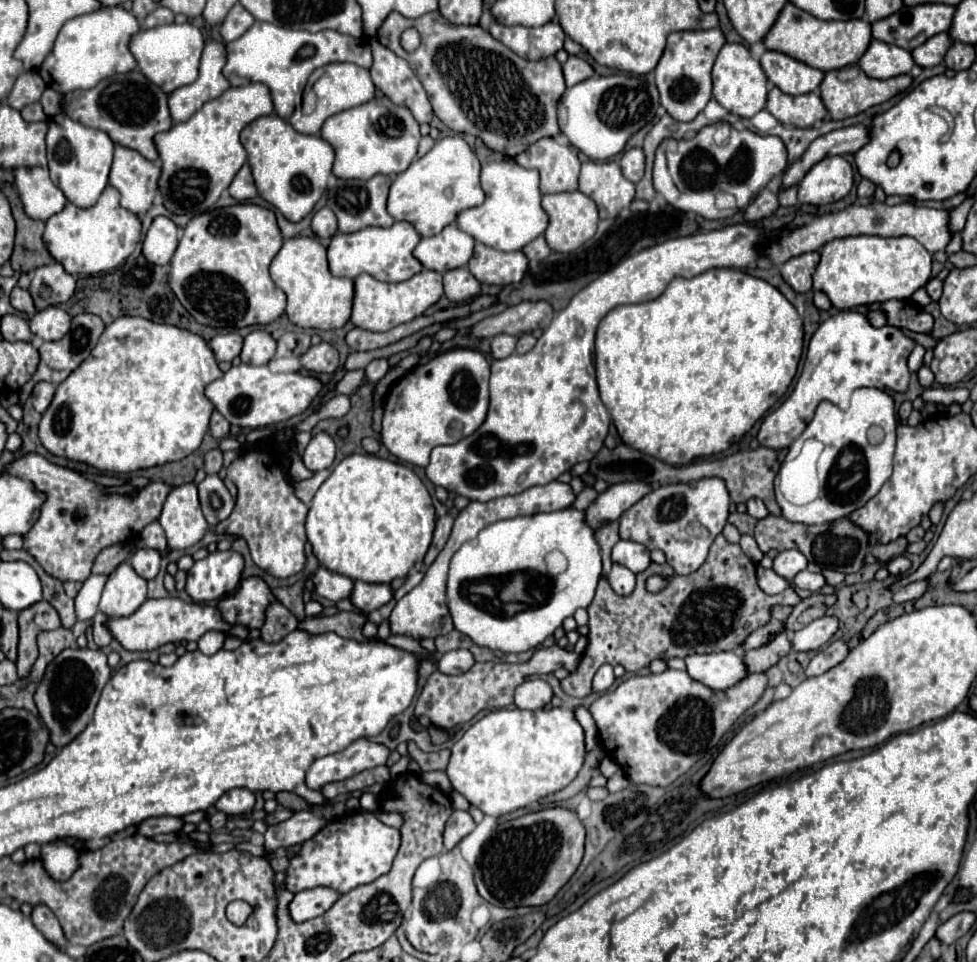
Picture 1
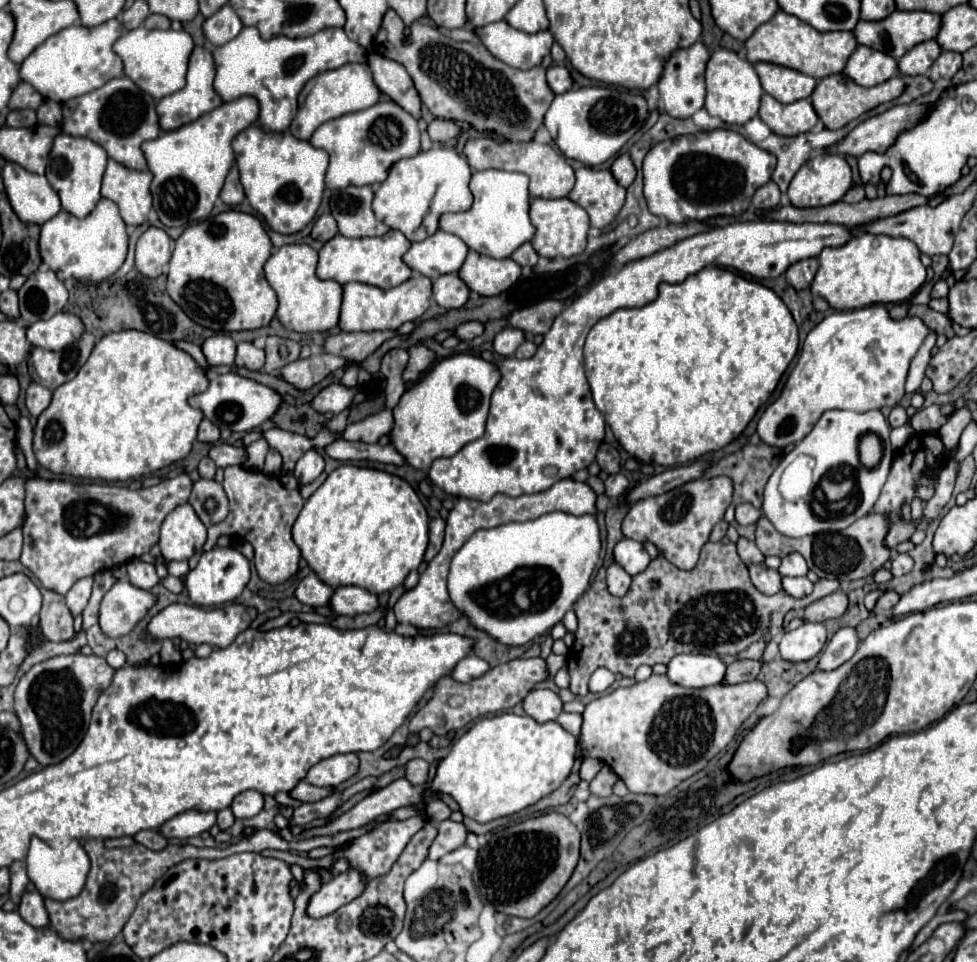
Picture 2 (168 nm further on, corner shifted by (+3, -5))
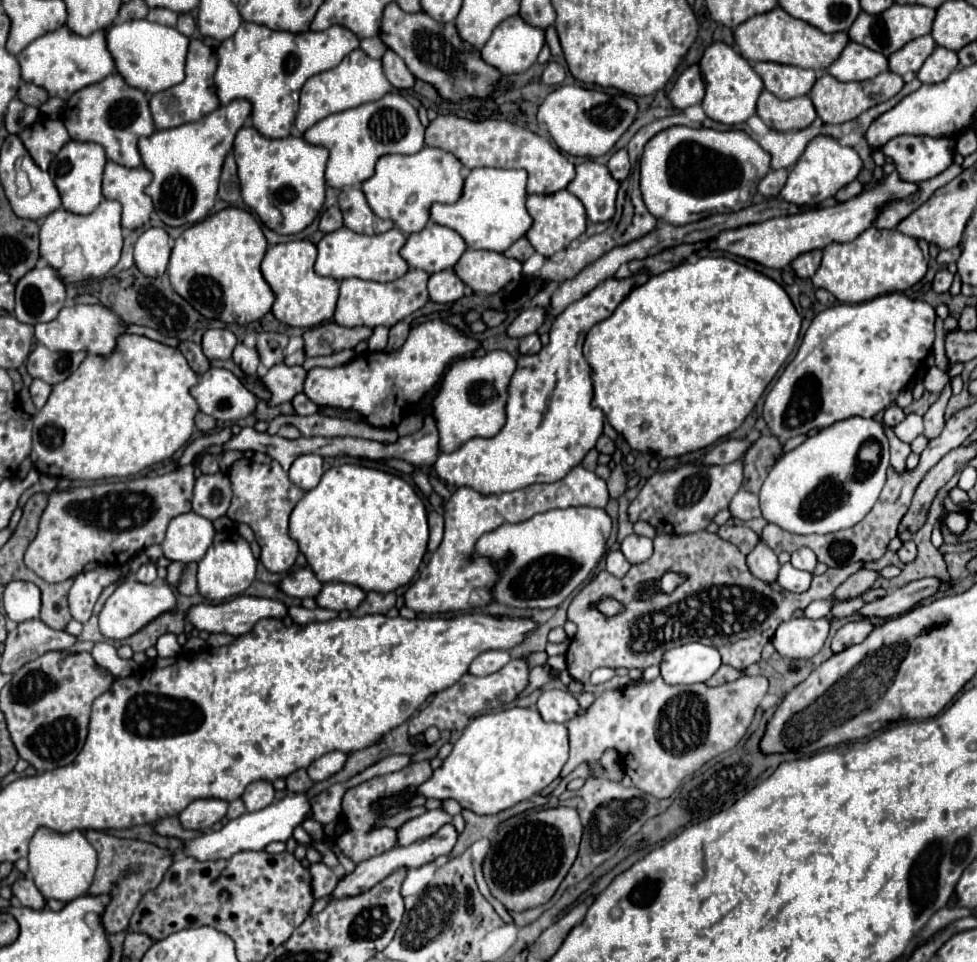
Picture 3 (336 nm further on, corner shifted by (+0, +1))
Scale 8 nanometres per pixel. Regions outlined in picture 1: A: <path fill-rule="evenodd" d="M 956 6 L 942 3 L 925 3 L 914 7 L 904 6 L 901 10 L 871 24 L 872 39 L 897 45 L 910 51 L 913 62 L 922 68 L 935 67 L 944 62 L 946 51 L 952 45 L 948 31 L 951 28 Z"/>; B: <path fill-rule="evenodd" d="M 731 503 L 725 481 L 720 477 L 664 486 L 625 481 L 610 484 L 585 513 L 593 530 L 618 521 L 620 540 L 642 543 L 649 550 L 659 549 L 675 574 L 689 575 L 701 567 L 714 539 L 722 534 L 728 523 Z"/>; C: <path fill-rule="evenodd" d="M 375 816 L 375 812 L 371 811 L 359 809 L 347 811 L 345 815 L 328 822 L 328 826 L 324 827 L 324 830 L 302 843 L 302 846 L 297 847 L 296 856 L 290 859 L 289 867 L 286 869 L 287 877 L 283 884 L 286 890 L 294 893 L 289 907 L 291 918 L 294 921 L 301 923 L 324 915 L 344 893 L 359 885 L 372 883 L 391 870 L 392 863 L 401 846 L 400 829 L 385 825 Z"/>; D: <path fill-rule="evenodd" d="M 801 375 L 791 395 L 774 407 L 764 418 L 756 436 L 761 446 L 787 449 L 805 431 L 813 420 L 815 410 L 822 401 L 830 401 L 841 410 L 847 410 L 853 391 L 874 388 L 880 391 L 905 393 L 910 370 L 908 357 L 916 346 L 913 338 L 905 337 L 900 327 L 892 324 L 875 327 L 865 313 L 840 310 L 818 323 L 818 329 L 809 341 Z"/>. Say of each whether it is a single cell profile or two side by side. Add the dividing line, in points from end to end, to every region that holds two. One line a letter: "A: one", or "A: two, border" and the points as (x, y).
A: two, border (947, 32), (939, 32), (930, 36), (910, 52)
B: two, border (654, 486), (647, 494), (629, 506), (620, 515), (618, 520)
C: two, border (294, 894), (300, 890), (322, 885), (334, 888), (341, 895)
D: one

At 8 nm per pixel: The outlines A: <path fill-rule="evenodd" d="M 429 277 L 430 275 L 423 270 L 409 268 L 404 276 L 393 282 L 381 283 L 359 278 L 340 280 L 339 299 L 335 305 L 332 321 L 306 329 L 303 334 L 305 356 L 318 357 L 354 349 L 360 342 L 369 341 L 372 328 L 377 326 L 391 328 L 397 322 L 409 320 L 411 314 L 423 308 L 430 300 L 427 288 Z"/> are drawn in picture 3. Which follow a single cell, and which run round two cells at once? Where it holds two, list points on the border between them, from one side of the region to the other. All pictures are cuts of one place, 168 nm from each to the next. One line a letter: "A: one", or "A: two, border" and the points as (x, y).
A: two, border (332, 321), (334, 320), (343, 326), (365, 325), (371, 328)

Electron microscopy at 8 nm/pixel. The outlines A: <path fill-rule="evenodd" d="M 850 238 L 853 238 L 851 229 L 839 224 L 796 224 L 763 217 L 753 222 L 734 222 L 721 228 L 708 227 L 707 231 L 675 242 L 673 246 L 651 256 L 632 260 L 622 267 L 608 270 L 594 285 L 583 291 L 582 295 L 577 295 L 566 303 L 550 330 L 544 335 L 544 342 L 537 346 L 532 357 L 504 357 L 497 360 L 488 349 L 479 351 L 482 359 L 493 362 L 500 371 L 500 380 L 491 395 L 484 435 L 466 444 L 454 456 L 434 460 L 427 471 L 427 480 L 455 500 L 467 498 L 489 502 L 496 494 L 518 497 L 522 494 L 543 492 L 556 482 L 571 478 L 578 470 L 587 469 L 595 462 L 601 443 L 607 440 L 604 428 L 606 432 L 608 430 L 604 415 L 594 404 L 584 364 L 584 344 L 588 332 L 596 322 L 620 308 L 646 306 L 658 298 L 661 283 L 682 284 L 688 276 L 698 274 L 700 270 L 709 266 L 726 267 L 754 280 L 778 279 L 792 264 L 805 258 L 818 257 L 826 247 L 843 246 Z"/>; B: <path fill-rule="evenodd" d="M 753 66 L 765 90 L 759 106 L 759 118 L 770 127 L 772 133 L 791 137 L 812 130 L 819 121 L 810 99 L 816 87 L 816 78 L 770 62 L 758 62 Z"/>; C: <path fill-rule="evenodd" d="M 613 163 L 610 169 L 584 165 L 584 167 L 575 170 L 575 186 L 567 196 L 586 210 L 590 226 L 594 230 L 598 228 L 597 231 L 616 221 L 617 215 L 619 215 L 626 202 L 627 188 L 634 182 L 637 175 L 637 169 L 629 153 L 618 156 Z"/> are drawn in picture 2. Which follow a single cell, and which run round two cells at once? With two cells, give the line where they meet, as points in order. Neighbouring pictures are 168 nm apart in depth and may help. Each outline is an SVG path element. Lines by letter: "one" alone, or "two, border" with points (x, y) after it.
A: one
B: two, border (765, 93), (769, 93), (783, 103), (809, 98)
C: two, border (610, 169), (613, 177), (626, 189)

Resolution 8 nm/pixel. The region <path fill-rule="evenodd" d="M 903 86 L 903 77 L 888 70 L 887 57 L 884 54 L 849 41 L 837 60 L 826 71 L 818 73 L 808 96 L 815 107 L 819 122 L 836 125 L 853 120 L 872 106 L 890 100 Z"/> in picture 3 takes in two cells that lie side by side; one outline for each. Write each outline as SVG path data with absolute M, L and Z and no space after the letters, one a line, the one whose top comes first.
M849 41L837 60L827 67L826 72L840 82L853 82L873 79L886 70L888 62L884 54Z
M889 70L881 72L873 79L853 82L840 82L831 74L822 71L818 73L817 80L808 96L815 107L819 122L836 125L853 120L872 106L890 100L902 90L903 86L903 77Z

